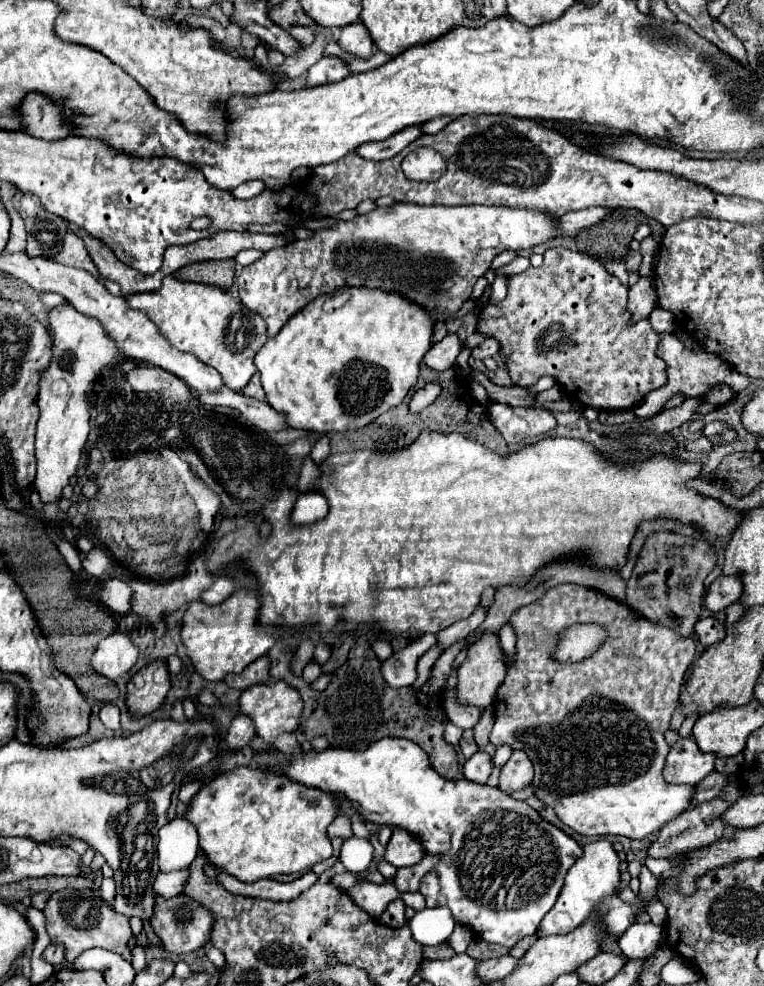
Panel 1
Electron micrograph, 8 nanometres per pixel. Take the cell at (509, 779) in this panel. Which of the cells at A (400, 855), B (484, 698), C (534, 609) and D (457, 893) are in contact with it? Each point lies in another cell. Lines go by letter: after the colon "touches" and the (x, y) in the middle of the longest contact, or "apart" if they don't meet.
A: apart
B: apart
C: touches (530, 760)
D: touches (504, 790)

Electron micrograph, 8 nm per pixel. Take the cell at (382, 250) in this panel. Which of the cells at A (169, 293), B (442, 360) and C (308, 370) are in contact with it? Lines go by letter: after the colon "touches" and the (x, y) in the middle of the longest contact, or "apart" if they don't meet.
A: touches (253, 313)
B: apart
C: touches (396, 292)

